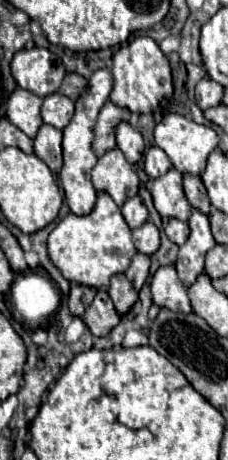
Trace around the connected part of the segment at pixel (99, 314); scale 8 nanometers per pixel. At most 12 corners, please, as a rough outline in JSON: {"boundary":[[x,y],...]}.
{"boundary":[[97,291],[83,315],[91,335],[105,337],[119,323],[107,291]]}

